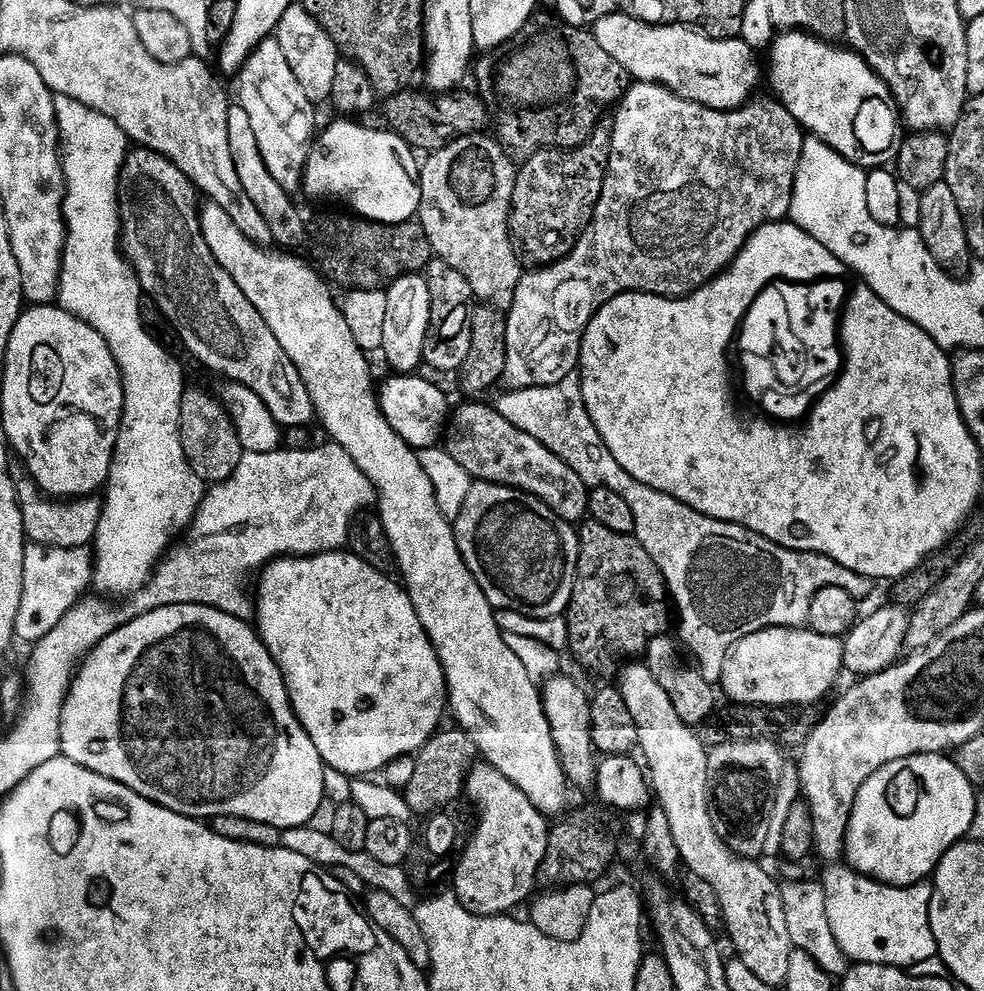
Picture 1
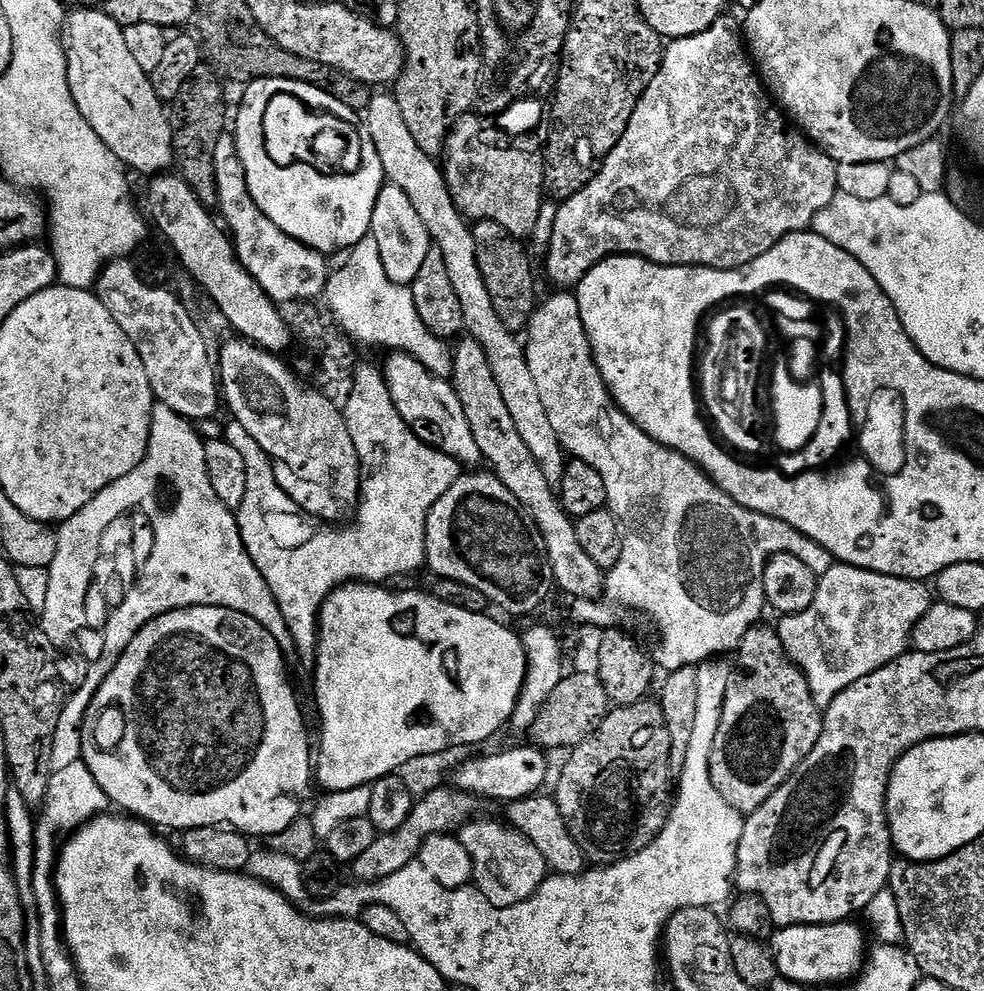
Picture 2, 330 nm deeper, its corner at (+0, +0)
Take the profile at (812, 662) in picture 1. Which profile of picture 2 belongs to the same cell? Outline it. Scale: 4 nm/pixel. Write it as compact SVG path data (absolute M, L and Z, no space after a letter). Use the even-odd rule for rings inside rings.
M839 562L833 563L830 570L819 573L816 581L816 592L813 594L812 601L808 608L801 612L793 612L785 615L783 619L781 619L784 621L780 624L780 630L778 628L778 637L780 646L784 649L784 655L804 673L804 676L808 680L808 689L812 692L812 698L816 701L817 705L827 706L837 694L842 690L846 690L854 682L866 678L874 670L878 670L882 666L886 666L887 664L892 663L893 660L904 655L910 644L912 628L916 624L918 618L920 618L924 611L928 609L930 603L930 597L928 597L928 592L924 587L925 585L919 580L903 580L901 576L878 574L877 572L866 570L865 568L855 568L853 564L842 564Z

